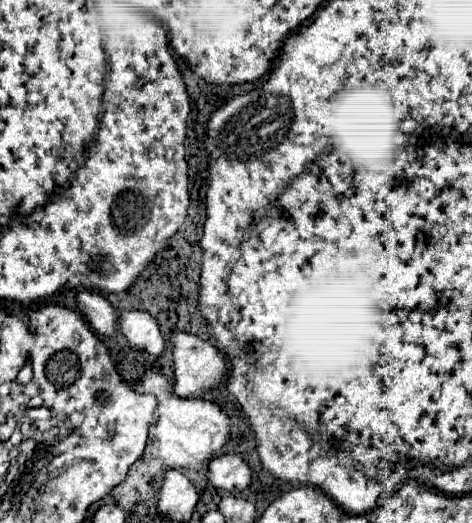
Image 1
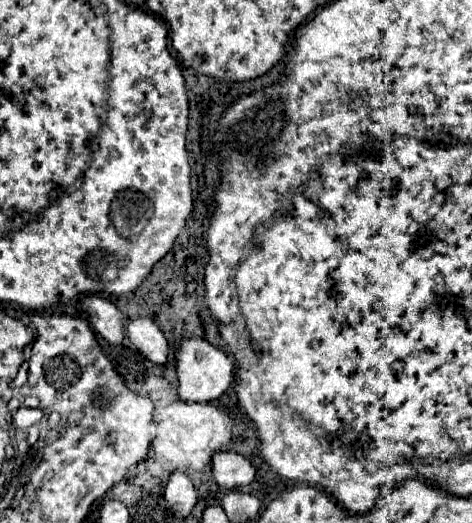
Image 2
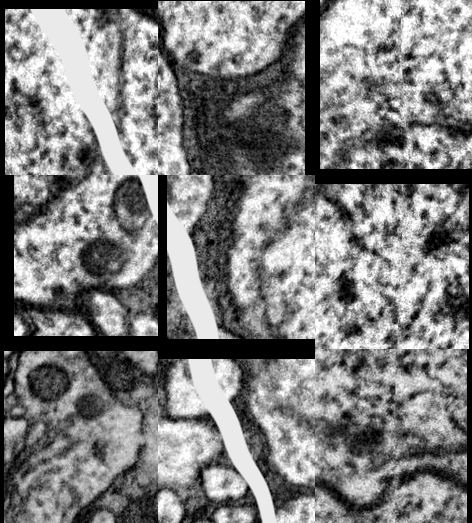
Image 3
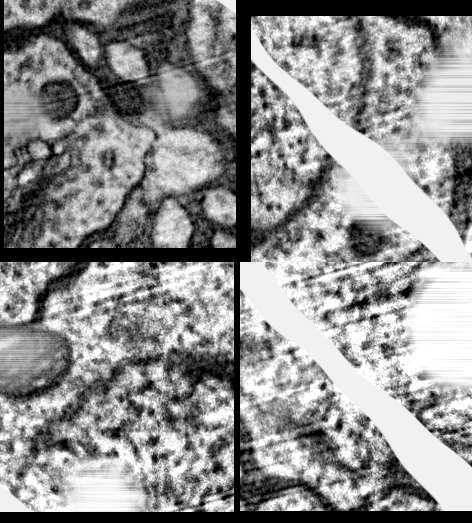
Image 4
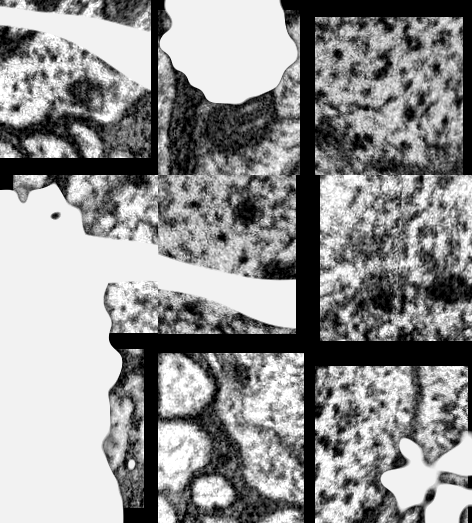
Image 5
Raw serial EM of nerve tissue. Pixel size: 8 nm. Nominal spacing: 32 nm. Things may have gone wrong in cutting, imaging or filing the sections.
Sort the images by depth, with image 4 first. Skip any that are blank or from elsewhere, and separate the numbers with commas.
4, 1, 5, 2, 3

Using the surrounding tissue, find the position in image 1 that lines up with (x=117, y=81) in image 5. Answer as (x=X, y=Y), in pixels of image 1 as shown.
(x=130, y=248)

